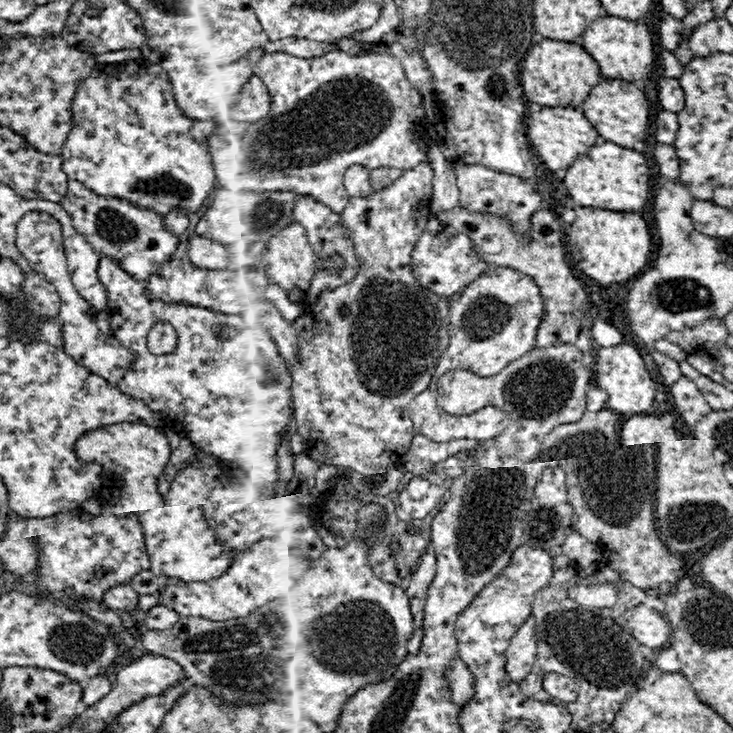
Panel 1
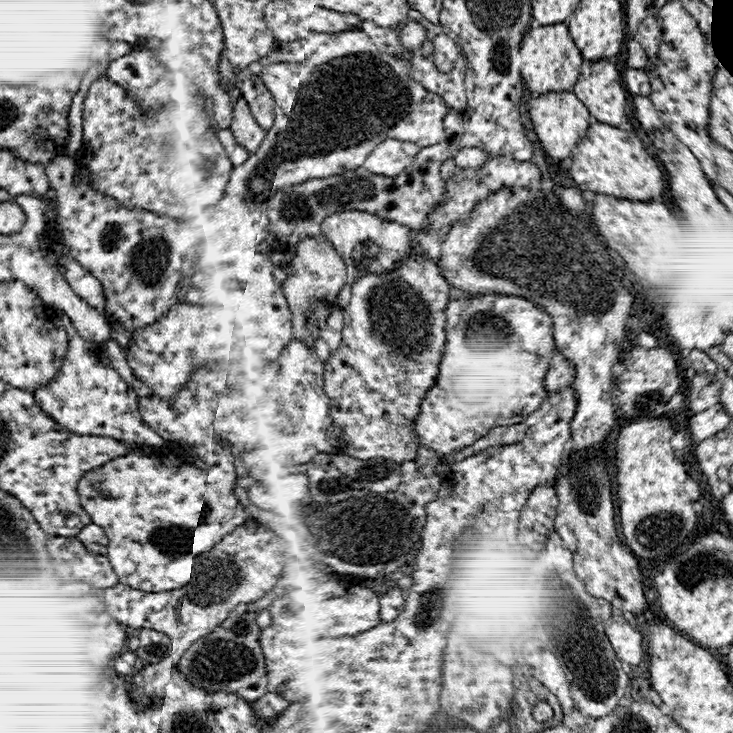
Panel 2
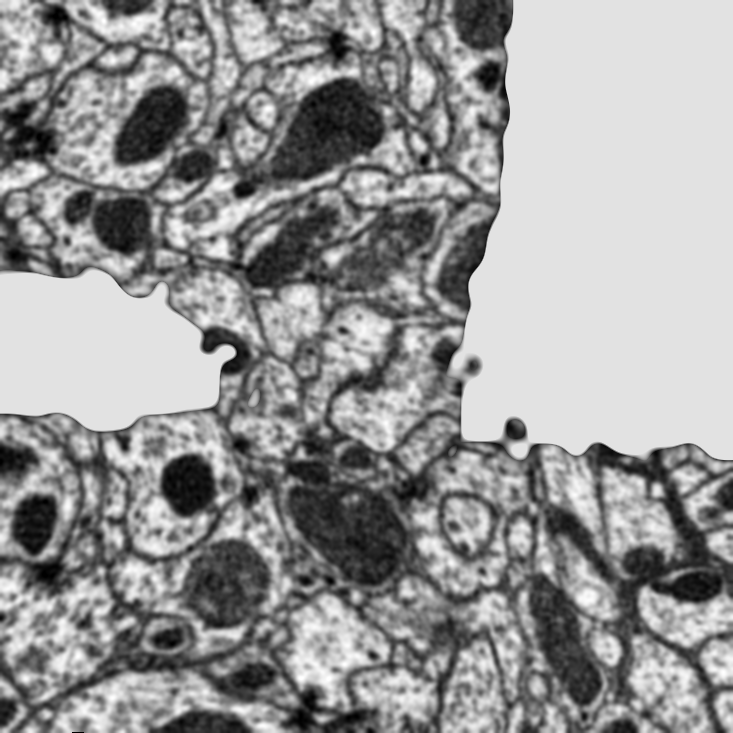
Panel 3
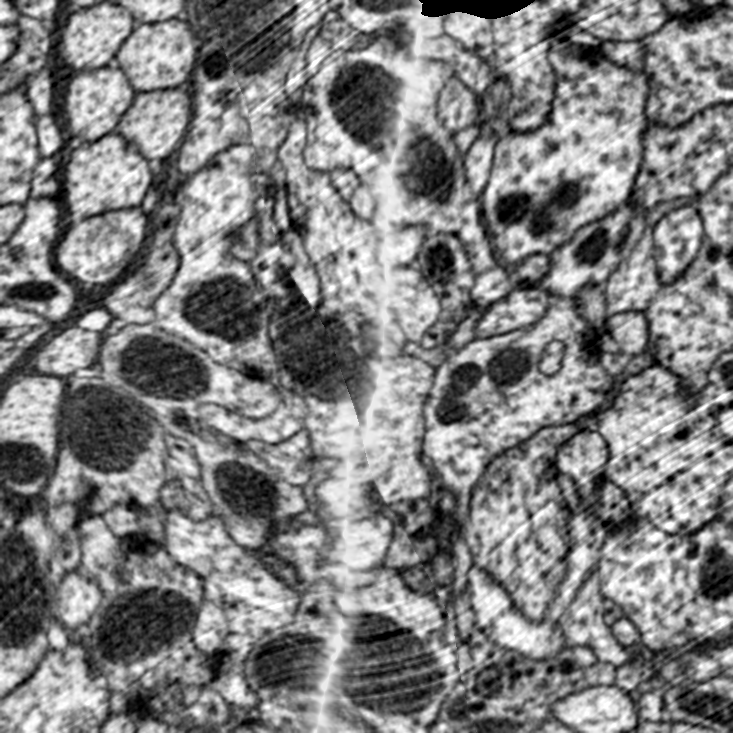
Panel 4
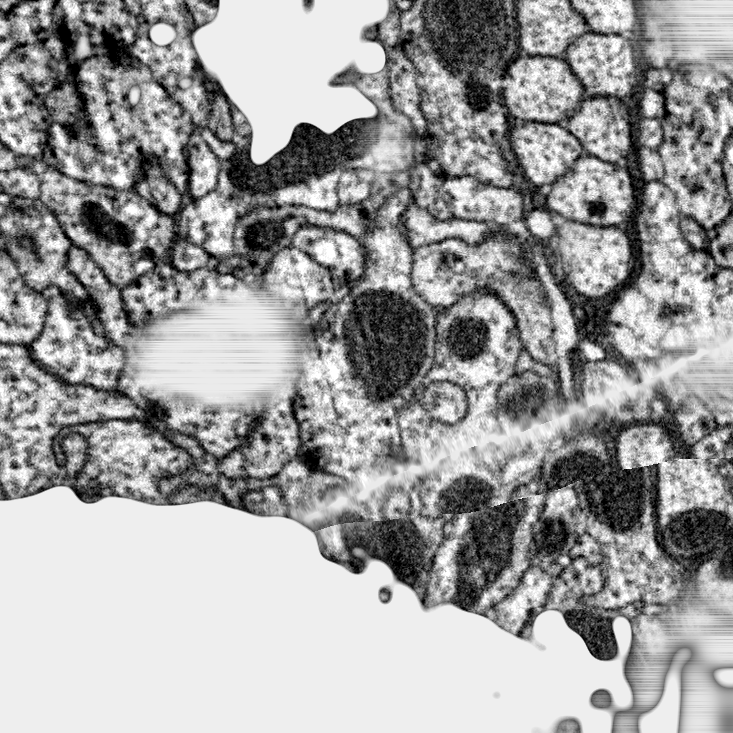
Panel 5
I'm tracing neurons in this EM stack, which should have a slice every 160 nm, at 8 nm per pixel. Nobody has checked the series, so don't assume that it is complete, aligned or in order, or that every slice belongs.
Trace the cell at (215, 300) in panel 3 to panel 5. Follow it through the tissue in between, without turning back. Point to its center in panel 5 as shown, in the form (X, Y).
(164, 290)

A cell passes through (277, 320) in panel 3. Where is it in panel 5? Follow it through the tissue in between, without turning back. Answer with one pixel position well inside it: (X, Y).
(295, 281)

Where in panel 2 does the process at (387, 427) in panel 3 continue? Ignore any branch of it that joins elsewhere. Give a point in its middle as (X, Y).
(500, 336)

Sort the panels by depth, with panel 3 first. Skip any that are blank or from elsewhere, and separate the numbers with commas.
3, 2, 5, 1, 4

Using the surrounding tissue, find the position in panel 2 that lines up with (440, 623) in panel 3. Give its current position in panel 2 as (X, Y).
(432, 591)

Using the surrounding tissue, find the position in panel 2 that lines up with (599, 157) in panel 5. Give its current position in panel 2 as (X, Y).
(612, 116)

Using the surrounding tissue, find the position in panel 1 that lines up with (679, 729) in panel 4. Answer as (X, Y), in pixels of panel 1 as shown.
(79, 699)

